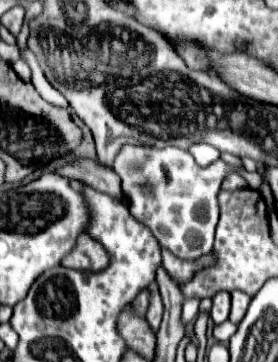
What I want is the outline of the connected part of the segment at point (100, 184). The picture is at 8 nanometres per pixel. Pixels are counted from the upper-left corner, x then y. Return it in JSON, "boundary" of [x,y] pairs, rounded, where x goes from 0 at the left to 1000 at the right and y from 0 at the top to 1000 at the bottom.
{"boundary":[[[317,436],[266,442],[259,453],[209,464],[201,475],[237,492],[295,497],[302,508],[331,514],[353,530],[403,541],[424,558],[439,558],[439,547],[446,547],[439,525],[432,525],[432,492],[417,486],[417,475],[403,464],[374,464],[367,453],[353,453],[338,442],[317,442]]]}

